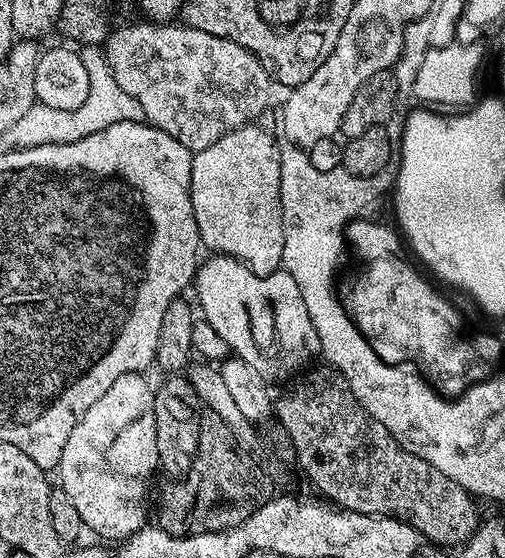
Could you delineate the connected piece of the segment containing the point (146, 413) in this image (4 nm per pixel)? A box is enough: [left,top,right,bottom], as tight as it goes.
[56,373,159,540]

